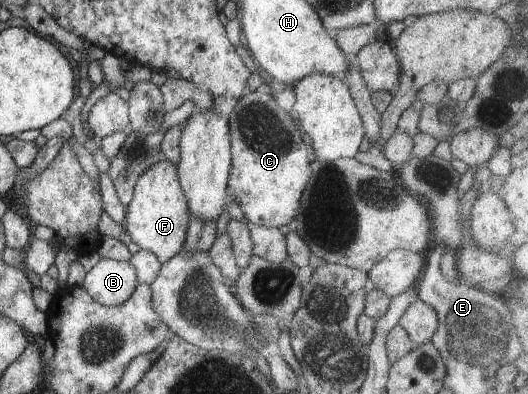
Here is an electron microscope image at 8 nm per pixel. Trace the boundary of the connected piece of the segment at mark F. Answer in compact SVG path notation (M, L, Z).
M171 127L165 133L161 143L161 152L166 160L155 163L139 177L134 188L134 197L127 205L128 211L124 223L132 242L141 250L153 253L161 265L182 251L191 219L187 199L183 194L176 169L176 164L180 161L181 135L182 129L179 127Z

